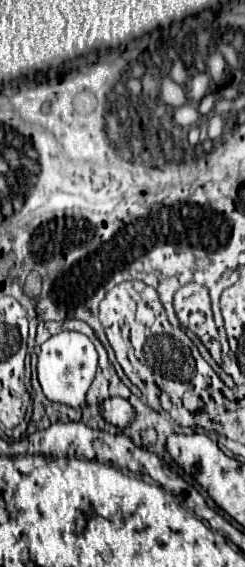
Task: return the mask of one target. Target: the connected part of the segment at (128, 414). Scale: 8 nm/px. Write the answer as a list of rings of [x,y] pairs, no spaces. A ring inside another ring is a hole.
[[[120,397],[109,398],[103,401],[101,410],[104,420],[108,420],[110,424],[114,424],[118,428],[124,428],[134,418],[134,410],[130,408],[129,402]]]

